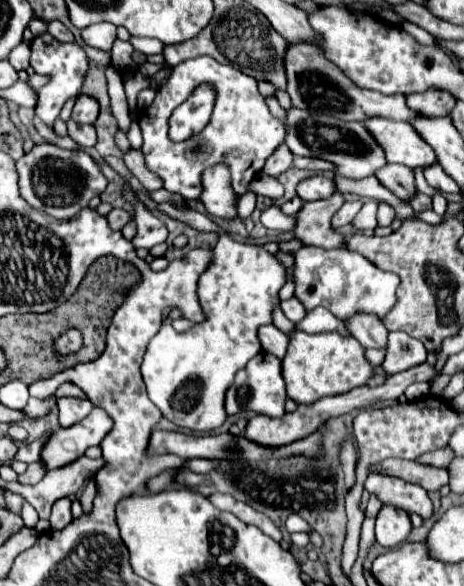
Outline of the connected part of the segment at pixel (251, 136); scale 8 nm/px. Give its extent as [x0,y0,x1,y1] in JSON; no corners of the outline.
[138,55,286,199]

